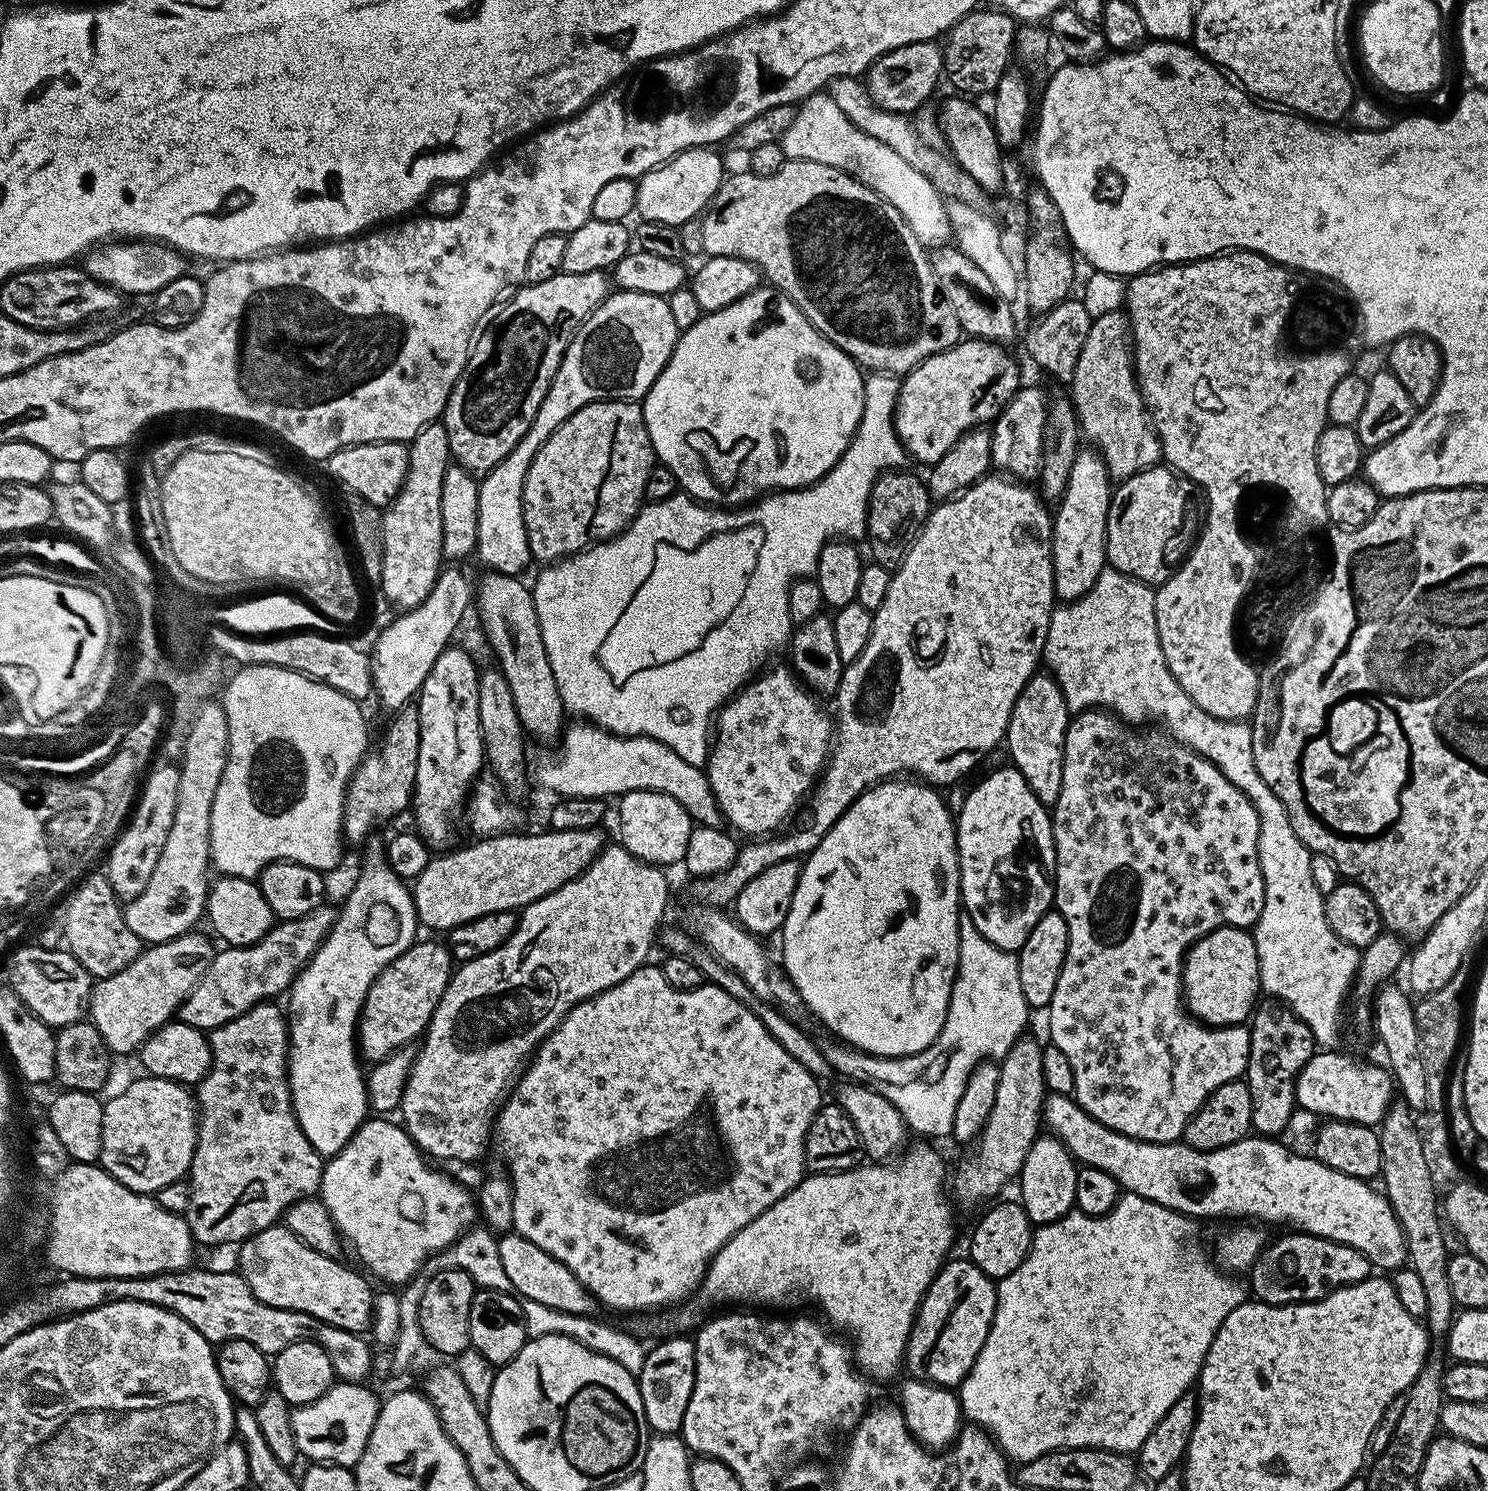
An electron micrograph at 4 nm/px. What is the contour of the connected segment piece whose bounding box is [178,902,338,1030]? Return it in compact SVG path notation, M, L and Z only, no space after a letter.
M325 902L302 918L279 921L261 940L250 946L242 946L241 948L221 947L221 952L217 951L213 955L204 977L184 997L178 1019L183 1024L189 1024L201 1030L211 1030L241 1016L246 1010L253 1008L255 1004L271 1001L276 998L279 992L281 994L287 993L291 989L296 975L308 965L308 959L320 949L320 944L328 937L328 931L332 929L332 923L336 920L338 912L335 907L332 909L330 904Z

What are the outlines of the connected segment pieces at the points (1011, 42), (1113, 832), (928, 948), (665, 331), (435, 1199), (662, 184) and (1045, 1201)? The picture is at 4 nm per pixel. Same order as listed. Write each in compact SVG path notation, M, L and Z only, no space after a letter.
M980 6L967 12L947 32L942 44L947 83L949 80L956 87L953 89L957 93L968 98L987 97L995 93L998 82L1002 82L1002 78L1010 70L1011 64L1008 63L1013 63L1017 27L1017 21L1006 13L999 12L997 8Z
M1107 710L1077 712L1068 722L1066 746L1064 747L1064 765L1062 766L1062 794L1058 794L1058 802L1050 812L1052 818L1052 837L1056 847L1054 908L1055 911L1062 914L1062 918L1066 918L1068 953L1066 954L1066 962L1062 962L1062 974L1058 974L1058 986L1054 986L1054 998L1048 1003L1046 1015L1048 1015L1048 1032L1052 1035L1052 1040L1050 1040L1051 1047L1062 1050L1062 1054L1066 1054L1066 1059L1070 1062L1070 1070L1074 1070L1074 1086L1076 1087L1074 1099L1077 1104L1082 1106L1082 1110L1086 1110L1086 1114L1090 1114L1098 1122L1102 1122L1102 1126L1106 1126L1118 1134L1126 1134L1135 1140L1170 1144L1179 1141L1183 1137L1192 1115L1206 1102L1206 1098L1210 1098L1210 1094L1214 1094L1214 1090L1218 1090L1218 1086L1222 1086L1231 1080L1239 1080L1248 1071L1248 1059L1250 1058L1250 1034L1248 1033L1248 1028L1244 1026L1209 1026L1201 1024L1195 1016L1186 1011L1182 1003L1182 973L1184 970L1184 958L1188 954L1188 949L1197 940L1202 939L1206 934L1210 934L1219 928L1251 929L1256 925L1258 918L1262 914L1264 879L1262 878L1262 866L1258 862L1258 810L1254 810L1250 798L1246 798L1246 794L1242 794L1242 790L1238 790L1238 786L1234 786L1230 782L1230 778L1226 778L1226 774L1222 774L1222 770L1218 770L1218 766L1214 766L1206 758L1202 758L1193 748L1187 748L1184 744L1180 744L1163 730L1157 730L1157 732L1135 732L1132 728L1135 727L1129 726L1119 716Z
M893 778L891 780L881 780L880 783L872 785L868 791L859 796L849 808L844 811L842 818L838 818L838 822L831 830L822 838L822 842L813 852L809 852L803 861L800 869L800 877L798 878L798 886L794 890L794 902L790 902L790 914L786 914L786 922L782 929L782 937L784 936L784 964L783 971L786 973L792 985L796 987L796 992L800 995L801 1005L806 1009L809 1008L830 1031L833 1037L839 1038L845 1045L858 1048L862 1052L868 1053L869 1056L883 1056L891 1058L894 1056L909 1056L910 1054L918 1054L922 1050L926 1050L926 1046L930 1046L934 1042L934 1038L938 1036L942 1026L948 1003L952 997L952 984L956 981L956 967L960 961L960 918L962 915L962 905L960 902L960 859L958 858L958 850L956 849L956 820L948 813L948 808L944 805L944 800L939 796L935 787L929 786L924 782L917 782L912 778Z
M613 291L585 318L580 329L572 336L558 366L552 385L548 387L538 414L524 437L479 481L478 534L475 555L485 569L504 576L520 576L533 563L532 551L524 525L524 483L526 470L534 462L534 454L582 406L596 400L643 401L654 386L658 374L672 357L676 348L678 329L670 315L667 299L641 292Z
M366 1119L364 1123L361 1124L360 1128L357 1129L356 1133L346 1142L344 1148L325 1163L324 1177L320 1183L318 1196L319 1199L324 1201L326 1210L330 1210L332 1220L336 1223L336 1229L339 1230L343 1243L347 1245L347 1247L349 1244L349 1246L356 1251L357 1258L369 1268L367 1271L371 1273L373 1277L376 1275L378 1279L385 1280L385 1282L388 1283L385 1285L394 1286L390 1284L396 1284L395 1286L403 1286L425 1267L426 1261L429 1258L435 1256L438 1252L444 1251L446 1248L450 1248L453 1242L457 1240L463 1232L467 1232L469 1228L477 1223L478 1209L471 1191L467 1192L454 1177L447 1176L446 1173L439 1172L436 1168L431 1168L431 1166L427 1164L429 1161L425 1159L420 1149L416 1147L416 1143L408 1137L408 1133L404 1131L403 1127L401 1127L399 1123L391 1124L388 1120L391 1119Z
M712 146L680 152L665 164L649 170L636 180L636 211L641 221L668 224L679 229L693 223L708 207L725 178L724 160Z
M1041 1134L1036 1137L1034 1146L1030 1146L1030 1154L1026 1154L1026 1162L1022 1162L1018 1177L1018 1200L1023 1204L1033 1225L1049 1224L1073 1211L1078 1186L1077 1171L1077 1160L1068 1153L1068 1147L1057 1136Z

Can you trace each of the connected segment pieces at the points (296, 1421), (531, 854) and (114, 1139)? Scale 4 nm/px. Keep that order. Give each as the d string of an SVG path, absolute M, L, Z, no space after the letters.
M336 1382L322 1398L312 1404L292 1408L292 1429L296 1439L296 1451L301 1457L322 1464L341 1464L355 1469L366 1450L368 1440L380 1413L381 1397L376 1397L360 1382Z
M600 828L561 832L543 831L534 836L520 836L521 834L488 836L477 839L472 842L476 844L468 844L457 852L448 852L445 856L437 855L426 866L426 870L418 874L418 878L410 888L412 901L416 907L417 921L423 927L425 924L428 928L451 930L491 912L523 910L526 905L538 902L538 898L546 898L546 894L566 886L566 882L581 876L592 865L597 854L604 851L606 847L603 831Z
M147 1074L141 1077L141 1080L133 1079L133 1086L128 1087L118 1098L103 1101L102 1150L98 1163L131 1192L155 1194L162 1190L162 1186L175 1180L183 1180L189 1175L196 1149L198 1109L193 1093L185 1085Z

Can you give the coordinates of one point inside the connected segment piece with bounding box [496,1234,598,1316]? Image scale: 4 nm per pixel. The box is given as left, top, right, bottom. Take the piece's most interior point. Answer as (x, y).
(534, 1274)

